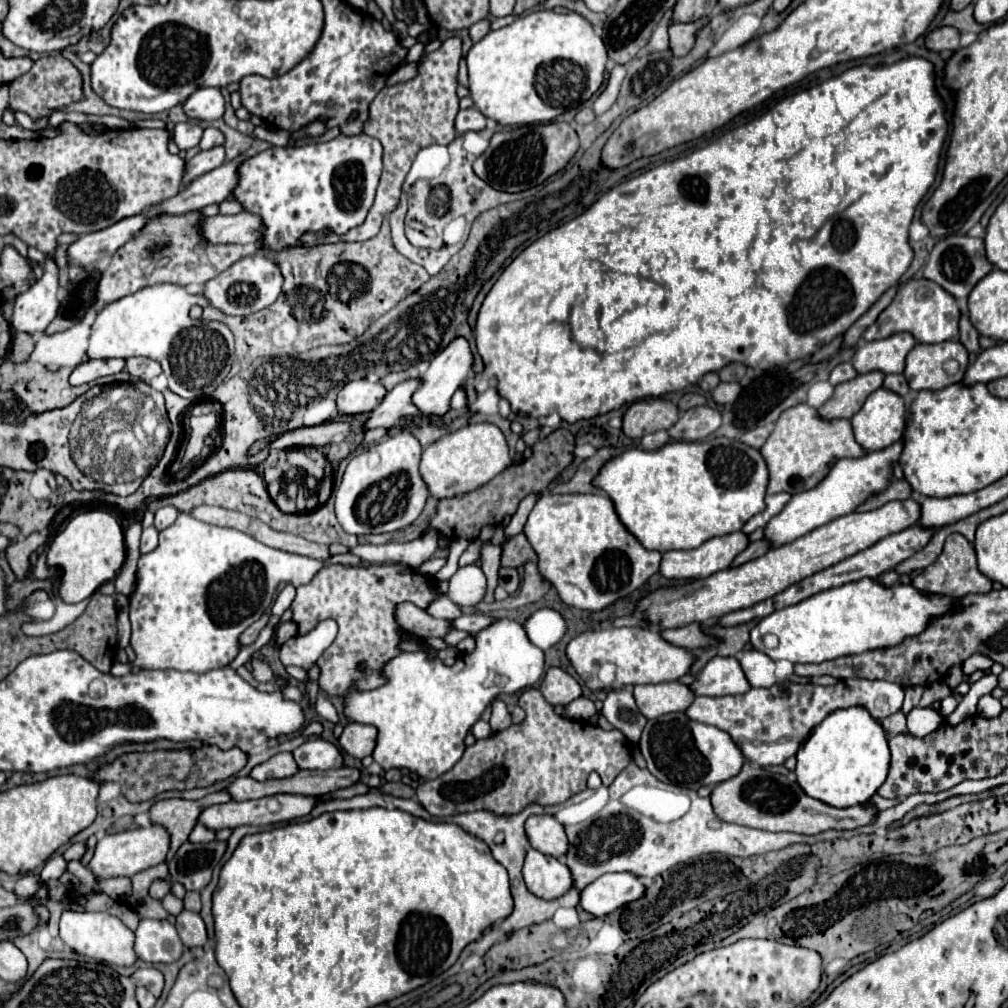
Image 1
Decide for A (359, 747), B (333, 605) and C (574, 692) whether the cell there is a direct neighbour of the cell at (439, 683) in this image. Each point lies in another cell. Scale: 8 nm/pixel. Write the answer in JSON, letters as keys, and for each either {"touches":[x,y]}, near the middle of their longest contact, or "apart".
{"A":{"touches":[371,726]},"B":{"touches":[380,673]},"C":{"touches":[541,677]}}

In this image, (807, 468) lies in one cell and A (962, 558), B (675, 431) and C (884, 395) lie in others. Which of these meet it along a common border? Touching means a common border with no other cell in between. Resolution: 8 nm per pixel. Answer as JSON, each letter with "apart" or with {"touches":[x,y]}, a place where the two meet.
{"A":"apart","B":"apart","C":{"touches":[855,437]}}

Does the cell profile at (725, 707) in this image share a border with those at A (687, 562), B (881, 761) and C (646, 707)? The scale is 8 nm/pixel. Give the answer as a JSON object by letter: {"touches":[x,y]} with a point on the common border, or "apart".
{"A":"apart","B":{"touches":[830,714]},"C":{"touches":[689,704]}}

